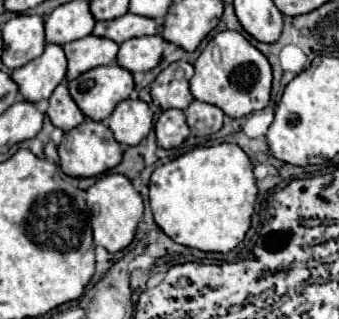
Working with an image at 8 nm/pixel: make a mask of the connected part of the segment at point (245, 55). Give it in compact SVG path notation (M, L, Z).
M224 30L218 32L208 46L202 50L194 64L194 78L190 80L190 90L196 100L218 106L230 118L242 118L258 112L270 102L272 70L262 52L258 52L240 32Z

